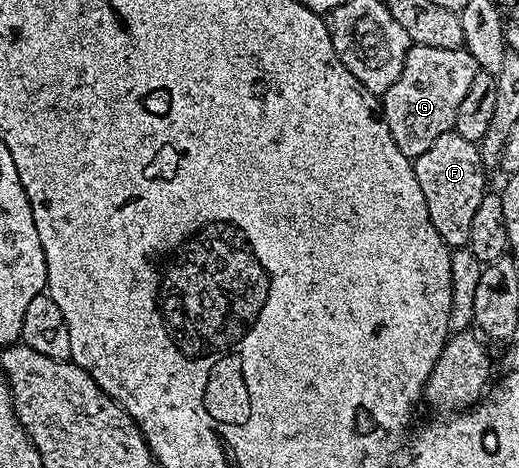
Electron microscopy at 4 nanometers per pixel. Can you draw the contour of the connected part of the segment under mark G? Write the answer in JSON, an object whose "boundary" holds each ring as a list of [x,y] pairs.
{"boundary":[[[412,45],[411,51],[405,56],[405,64],[401,68],[401,76],[381,96],[381,117],[393,136],[393,144],[401,148],[406,158],[414,159],[426,152],[437,140],[437,136],[452,133],[457,120],[457,108],[461,108],[461,100],[465,100],[465,92],[469,92],[469,84],[473,84],[473,76],[477,67],[473,56],[465,48],[429,48],[428,46]]]}

